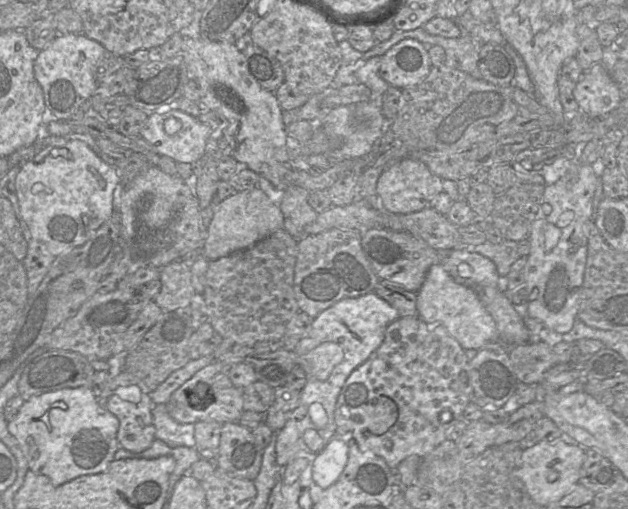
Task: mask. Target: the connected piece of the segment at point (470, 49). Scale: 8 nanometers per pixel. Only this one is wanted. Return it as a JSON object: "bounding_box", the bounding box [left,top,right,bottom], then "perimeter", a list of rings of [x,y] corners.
{"bounding_box":[363,27,483,79],"perimeter":[[[423,27],[409,31],[395,30],[388,40],[377,43],[372,49],[363,52],[363,56],[382,57],[391,47],[406,38],[416,39],[426,46],[441,46],[446,53],[446,66],[463,71],[476,79],[483,79],[478,69],[479,52],[483,44],[465,33],[458,38],[445,38],[429,34]]]}

